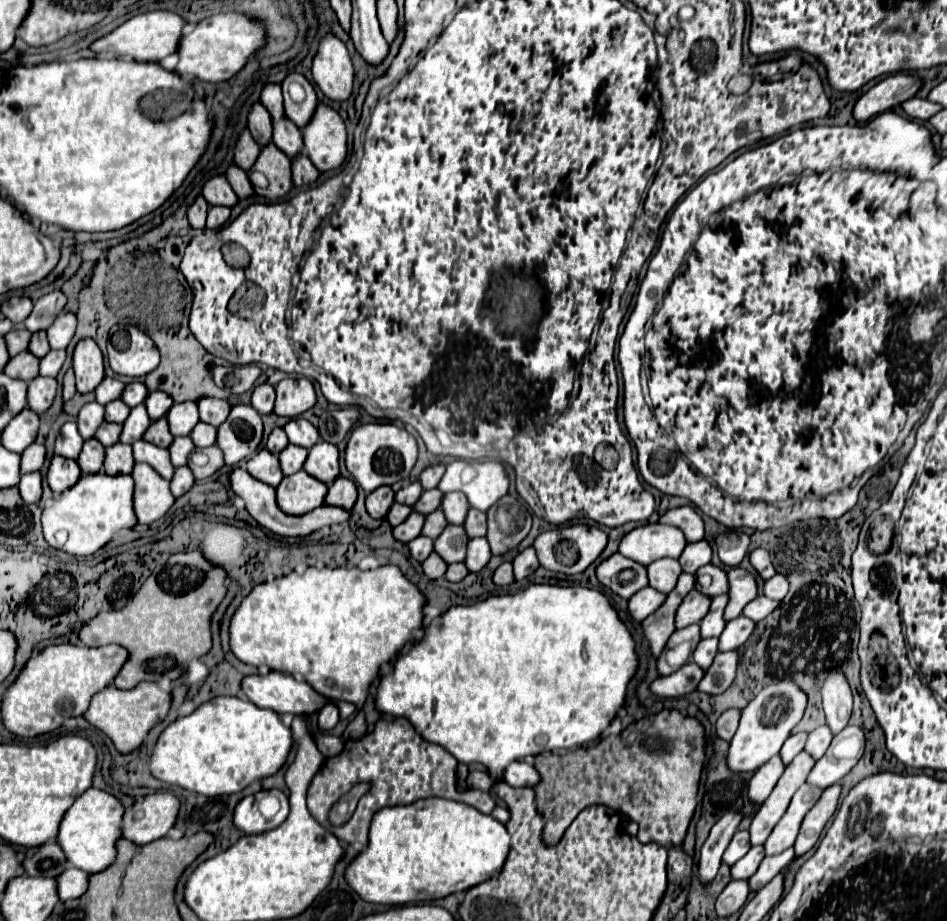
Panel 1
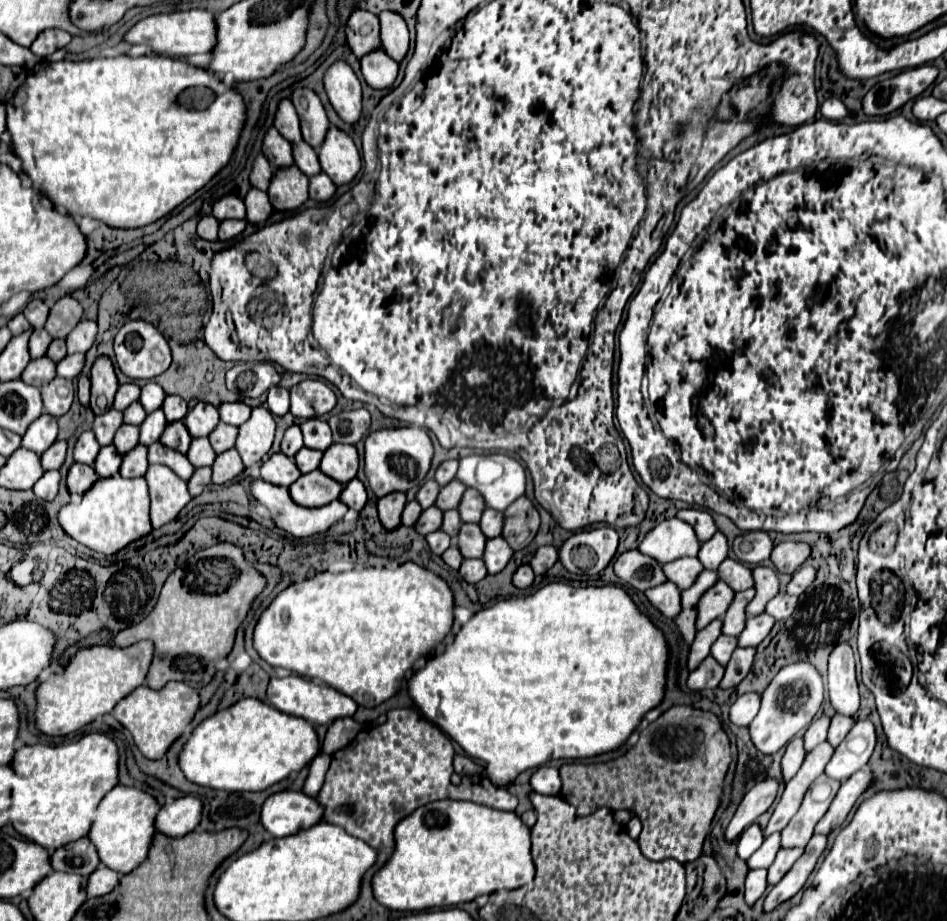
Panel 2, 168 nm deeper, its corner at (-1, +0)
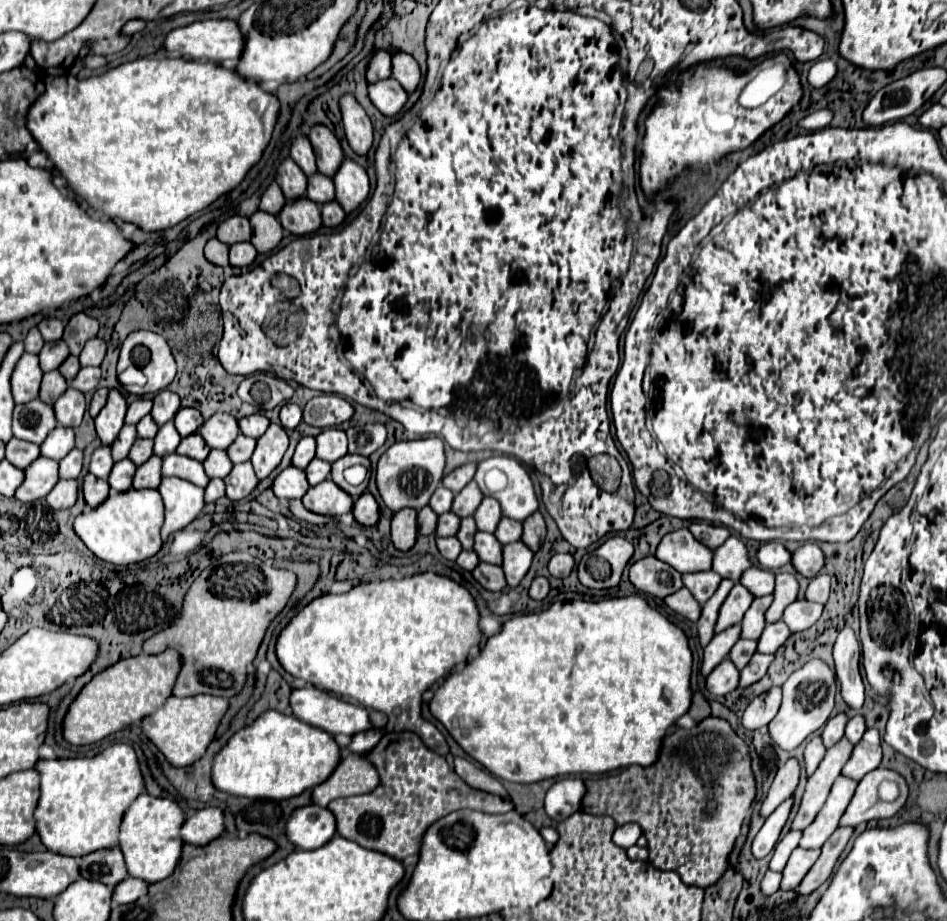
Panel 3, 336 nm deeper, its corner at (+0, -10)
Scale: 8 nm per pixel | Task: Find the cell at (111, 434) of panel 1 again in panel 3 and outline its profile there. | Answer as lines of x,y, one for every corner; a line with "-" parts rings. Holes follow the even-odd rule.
136,438
136,442
132,444
132,448
130,448
130,452
128,452
128,458
136,464
136,466
140,466
142,462
146,462
146,458
150,458
152,456
152,440
142,440
142,438

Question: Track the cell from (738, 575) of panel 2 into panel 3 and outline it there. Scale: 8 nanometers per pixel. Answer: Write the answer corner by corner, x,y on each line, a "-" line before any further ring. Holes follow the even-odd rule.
752,566
740,576
738,584
748,588
748,592
758,598
762,594
772,594
774,592
774,574
768,572
768,570
762,570
758,566

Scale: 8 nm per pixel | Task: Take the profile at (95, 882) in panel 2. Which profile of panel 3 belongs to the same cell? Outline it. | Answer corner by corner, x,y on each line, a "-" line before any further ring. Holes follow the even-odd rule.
124,878
118,886
112,888
112,902
114,904
130,904
138,900
142,894
146,894
146,882
136,880
136,878

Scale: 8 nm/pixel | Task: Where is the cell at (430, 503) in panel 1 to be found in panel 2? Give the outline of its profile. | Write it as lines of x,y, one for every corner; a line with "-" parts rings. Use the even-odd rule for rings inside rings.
457,478
451,480
447,486
441,488
439,498
437,498
437,506
439,506
441,510
457,508
459,502
461,502
461,498
463,498
463,494
465,494
465,490
467,490
467,486
465,486
461,480
457,480

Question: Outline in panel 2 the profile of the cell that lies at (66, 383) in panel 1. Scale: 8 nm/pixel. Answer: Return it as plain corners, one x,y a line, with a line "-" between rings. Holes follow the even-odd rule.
79,376
79,382
77,382
77,396
81,400
81,404
89,404
89,396
91,396
91,380
89,376

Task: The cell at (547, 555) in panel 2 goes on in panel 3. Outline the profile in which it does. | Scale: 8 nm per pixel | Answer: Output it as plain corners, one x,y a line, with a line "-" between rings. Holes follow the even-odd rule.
554,554
548,562
548,572
554,578
566,578
574,568
572,554

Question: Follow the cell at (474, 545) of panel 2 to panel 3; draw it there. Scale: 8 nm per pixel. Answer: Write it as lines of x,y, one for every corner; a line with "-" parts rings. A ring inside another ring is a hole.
476,532
474,534
474,552
478,554
480,562
488,562
488,564
500,564
502,562
502,546
494,538
494,534

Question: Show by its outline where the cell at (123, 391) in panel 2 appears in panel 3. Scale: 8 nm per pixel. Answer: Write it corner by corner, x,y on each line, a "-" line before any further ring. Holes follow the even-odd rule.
150,396
148,398
138,398
132,404
128,404
128,412
126,412
124,422
126,424
138,424
138,420
142,416
150,414
150,410
152,410
152,398

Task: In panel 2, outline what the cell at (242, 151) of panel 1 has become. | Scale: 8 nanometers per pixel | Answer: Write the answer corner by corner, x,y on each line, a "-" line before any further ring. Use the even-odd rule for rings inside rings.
263,154
257,156
257,160
253,164
253,170
251,170
251,186
267,192
267,188
271,184
271,178
273,178
273,168
269,166
267,158

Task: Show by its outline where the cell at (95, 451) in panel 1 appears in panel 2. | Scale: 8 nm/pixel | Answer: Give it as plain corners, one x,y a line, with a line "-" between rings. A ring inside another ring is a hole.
111,444
111,446
103,446
97,460
95,460
95,472
101,476
101,478
109,478
113,474
119,472
119,464
121,464
121,454
117,452
117,448

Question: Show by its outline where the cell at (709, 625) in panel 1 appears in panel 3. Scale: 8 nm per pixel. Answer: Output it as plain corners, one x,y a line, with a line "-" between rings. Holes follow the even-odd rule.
762,596
762,598
754,598
752,606
746,610
744,620
742,620
742,632
740,638
750,638
750,640
758,640
758,636
764,630
764,612
768,610
772,602
772,596

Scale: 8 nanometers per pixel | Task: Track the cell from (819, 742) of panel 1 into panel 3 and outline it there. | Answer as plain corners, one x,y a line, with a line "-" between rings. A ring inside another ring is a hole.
854,716
854,718
850,718
848,724
846,724
844,738
850,740
850,742
854,744
854,742
858,742
858,740
862,738
864,730
866,730
866,726
864,726
864,718
862,718
862,716

